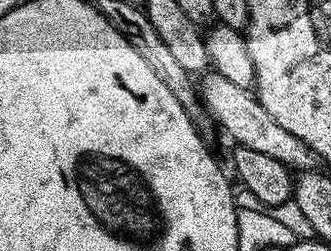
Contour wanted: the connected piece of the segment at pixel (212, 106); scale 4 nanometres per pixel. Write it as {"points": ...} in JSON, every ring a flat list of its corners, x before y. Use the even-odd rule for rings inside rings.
{"points":[[213,71,207,72,201,81,200,99,205,110,217,128,221,132,223,129,234,140,235,146,243,145,248,147,248,151,261,151,262,154,269,155,272,159,280,159,280,163,284,163,292,171,315,168,314,152,304,143,300,143,300,139,296,139,296,135,284,131,284,127,280,127,280,123,276,123,276,119,272,119,272,115,268,115,268,111,264,111,264,107,251,90,231,83,228,79,224,79,224,75]]}

